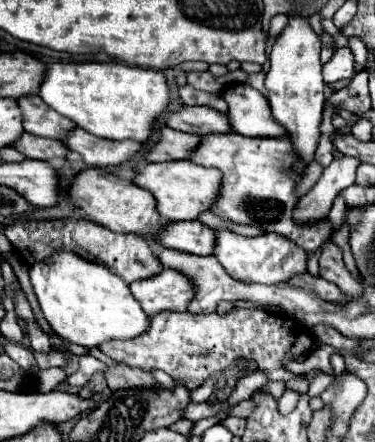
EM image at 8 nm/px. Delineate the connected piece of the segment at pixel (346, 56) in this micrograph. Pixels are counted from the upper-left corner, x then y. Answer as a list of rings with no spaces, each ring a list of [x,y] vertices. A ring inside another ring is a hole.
[[[337,48],[335,56],[323,66],[323,78],[335,82],[353,76],[353,54],[349,48]]]

